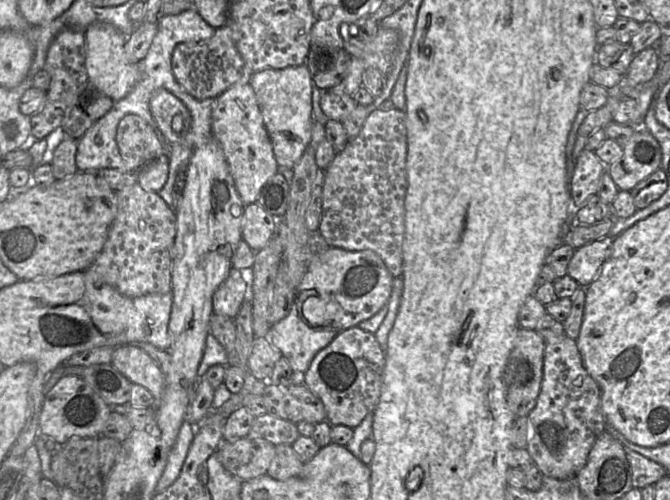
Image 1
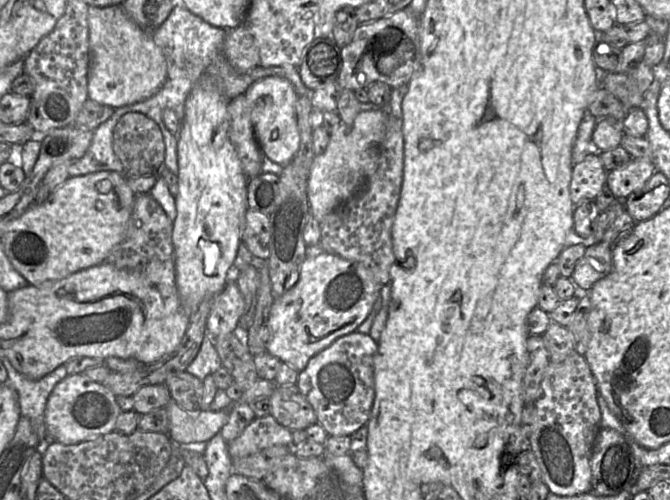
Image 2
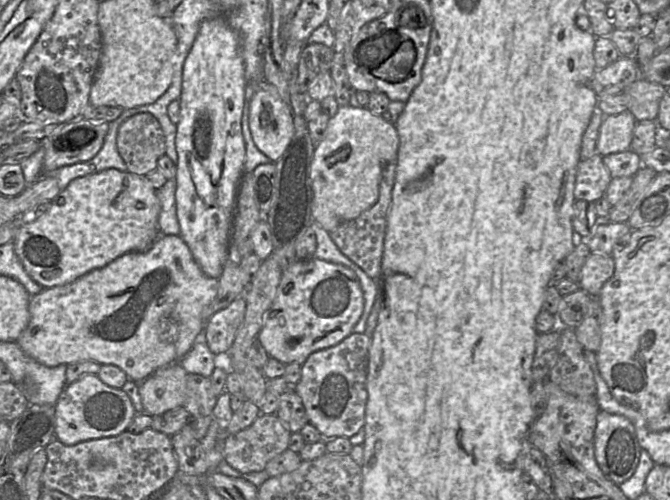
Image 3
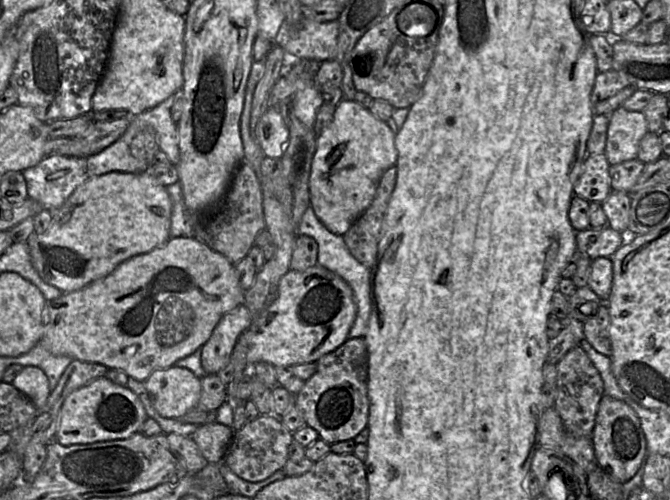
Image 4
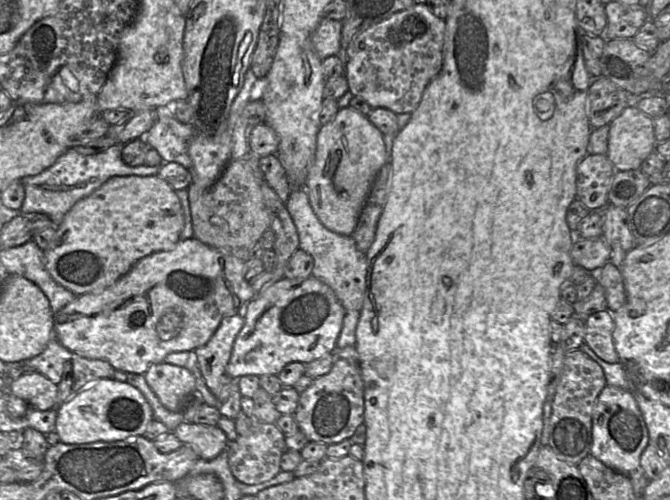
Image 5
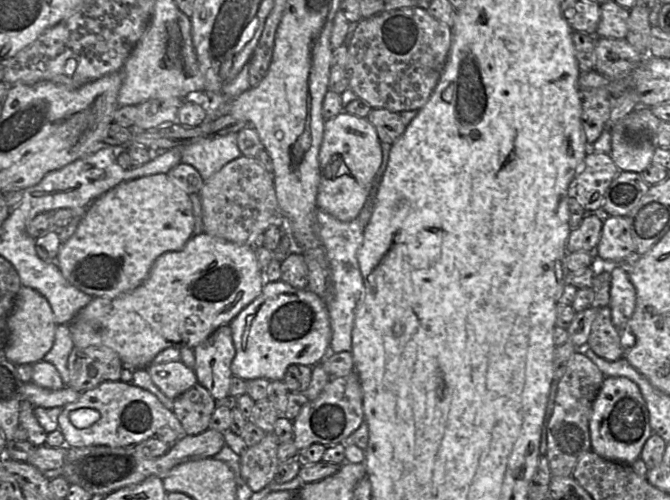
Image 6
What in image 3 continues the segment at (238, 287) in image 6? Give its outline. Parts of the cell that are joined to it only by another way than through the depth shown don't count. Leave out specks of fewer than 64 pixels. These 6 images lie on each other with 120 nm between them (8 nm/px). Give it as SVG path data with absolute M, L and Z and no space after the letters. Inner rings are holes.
M161 235L146 251L128 252L117 257L108 265L94 269L71 283L44 288L40 293L32 295L29 301L30 319L28 325L16 342L27 356L48 367L81 361L94 361L100 365L112 364L124 371L130 380L140 383L154 371L178 363L192 349L205 328L202 312L214 300L217 292L218 279L208 277L202 272L180 235Z

